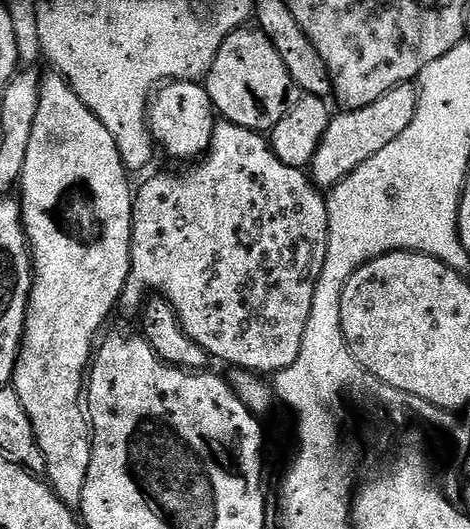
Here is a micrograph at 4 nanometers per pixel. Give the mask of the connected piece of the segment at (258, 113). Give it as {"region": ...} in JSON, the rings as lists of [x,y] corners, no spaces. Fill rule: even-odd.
{"region":[[[244,25],[225,37],[221,49],[217,49],[217,61],[213,61],[205,76],[205,86],[216,112],[226,122],[260,133],[270,133],[277,121],[297,105],[301,94],[293,77],[289,77],[289,69],[285,69],[285,61],[273,49],[273,41],[251,25]]]}

